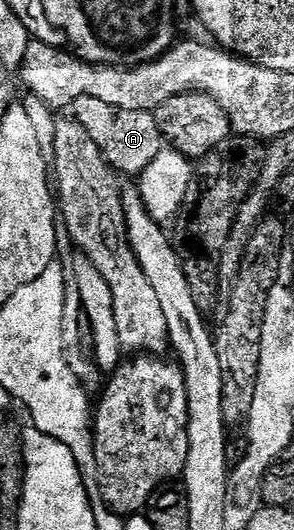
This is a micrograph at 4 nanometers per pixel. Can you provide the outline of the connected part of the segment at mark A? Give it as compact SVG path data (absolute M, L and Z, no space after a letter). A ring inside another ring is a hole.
M84 96L71 105L71 116L80 122L87 134L91 134L91 138L95 138L95 146L99 146L113 171L122 177L140 177L163 150L163 137L153 112L123 110L119 106L102 102L99 98Z

